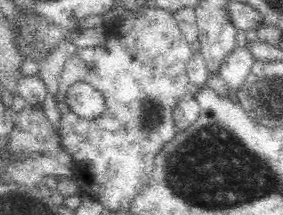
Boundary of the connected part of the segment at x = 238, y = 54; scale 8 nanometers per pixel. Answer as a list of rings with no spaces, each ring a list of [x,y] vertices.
[[[248,44],[242,47],[236,47],[230,56],[222,62],[220,66],[219,76],[228,85],[230,92],[238,92],[242,88],[242,84],[246,82],[251,68],[256,62],[256,57],[252,54]]]

